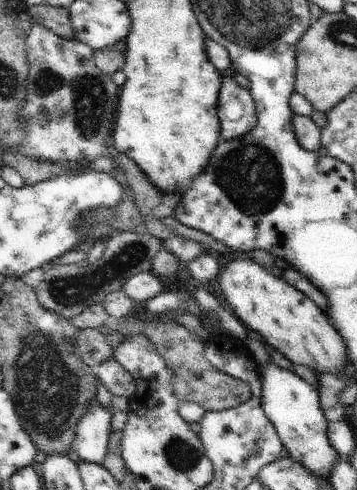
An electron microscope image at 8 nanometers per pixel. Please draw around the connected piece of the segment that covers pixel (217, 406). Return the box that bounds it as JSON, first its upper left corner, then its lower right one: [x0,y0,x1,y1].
[118,317,251,412]

